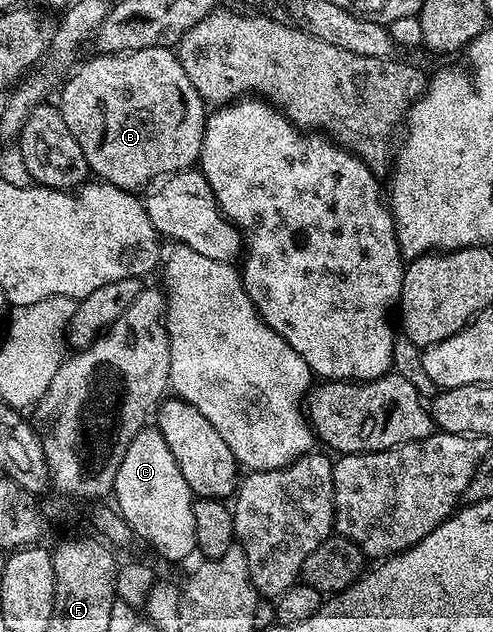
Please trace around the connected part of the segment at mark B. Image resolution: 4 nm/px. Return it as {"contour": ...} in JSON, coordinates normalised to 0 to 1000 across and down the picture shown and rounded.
{"contour":[[[310,73],[258,85],[193,84],[189,90],[136,127],[122,160],[130,196],[154,215],[154,228],[162,228],[185,271],[209,288],[280,304],[286,294],[302,296],[331,278],[387,267],[410,248],[422,168],[389,139],[389,127],[381,127],[359,84],[333,73]]]}

